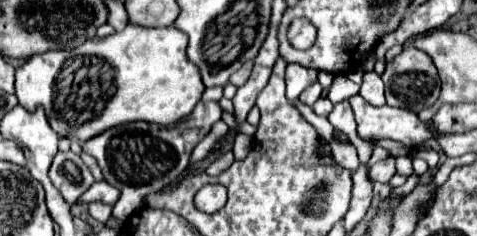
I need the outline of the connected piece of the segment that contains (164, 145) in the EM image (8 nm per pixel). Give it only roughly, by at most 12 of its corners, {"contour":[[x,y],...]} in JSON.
{"contour":[[199,102],[175,126],[131,122],[83,142],[129,220],[173,182],[221,118]]}

